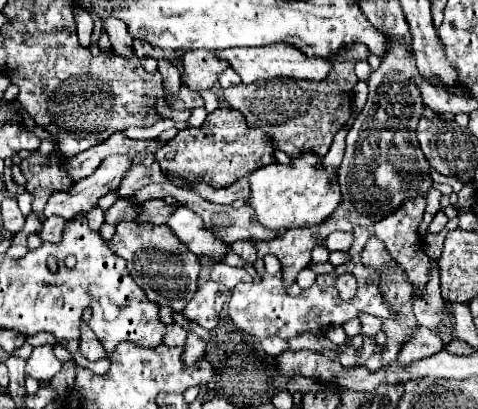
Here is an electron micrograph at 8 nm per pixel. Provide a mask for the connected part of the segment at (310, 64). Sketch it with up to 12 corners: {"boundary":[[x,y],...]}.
{"boundary":[[290,43],[216,51],[242,83],[324,79],[330,63]]}

